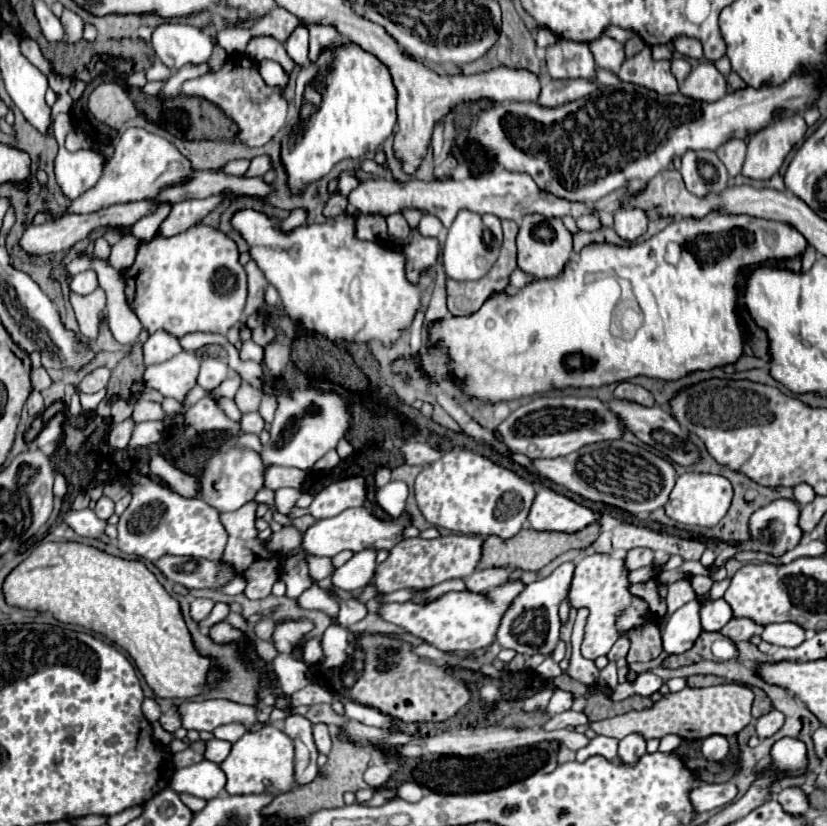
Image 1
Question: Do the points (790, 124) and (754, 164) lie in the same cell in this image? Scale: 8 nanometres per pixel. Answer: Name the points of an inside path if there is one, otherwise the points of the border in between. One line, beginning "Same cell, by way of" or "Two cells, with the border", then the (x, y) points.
Same cell, by way of (759, 160)

